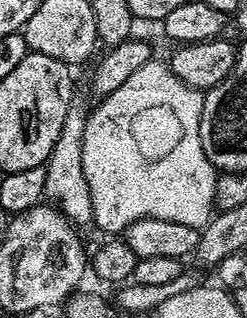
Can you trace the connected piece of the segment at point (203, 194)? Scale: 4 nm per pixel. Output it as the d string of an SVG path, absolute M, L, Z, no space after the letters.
M151 62L140 66L124 86L112 90L112 94L101 97L96 107L86 118L86 129L84 130L84 178L88 180L88 190L92 196L92 210L94 211L93 227L98 227L102 234L122 234L132 222L136 222L139 216L151 216L152 218L168 218L168 222L184 222L184 226L192 226L199 230L206 227L210 217L215 215L214 195L216 194L216 178L218 172L214 163L204 154L204 146L200 142L200 118L202 117L203 93L196 88L189 88L165 63L157 64Z

